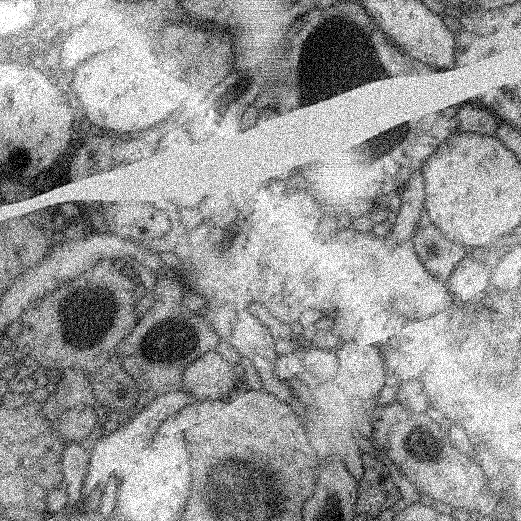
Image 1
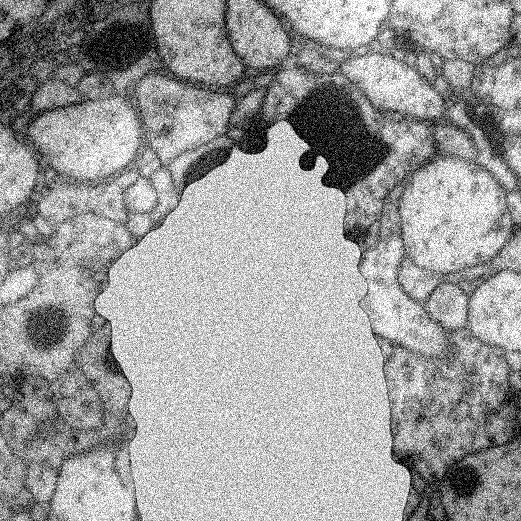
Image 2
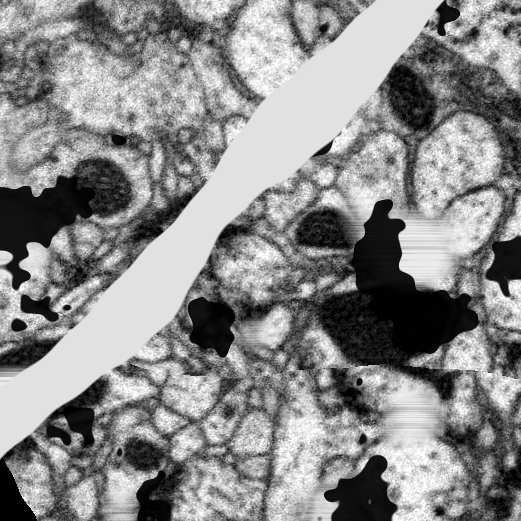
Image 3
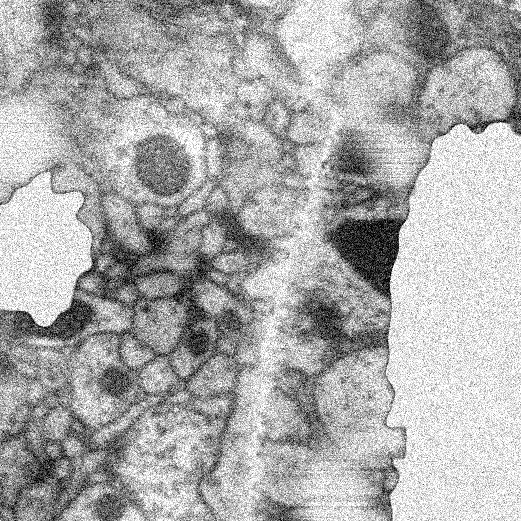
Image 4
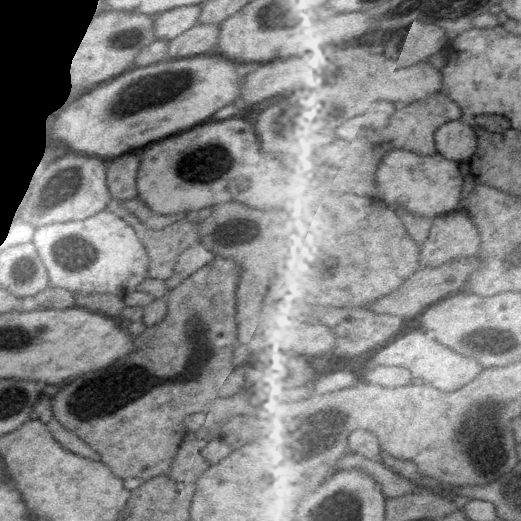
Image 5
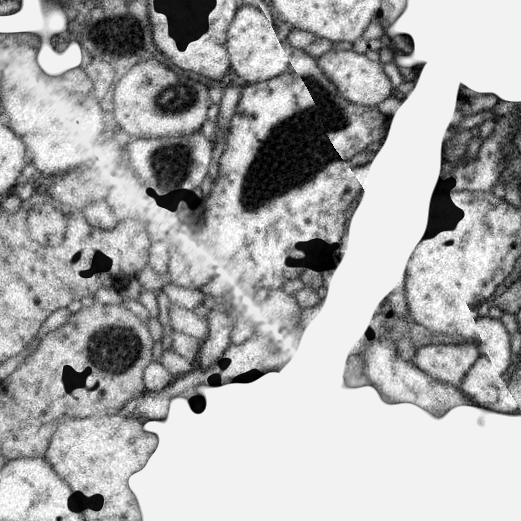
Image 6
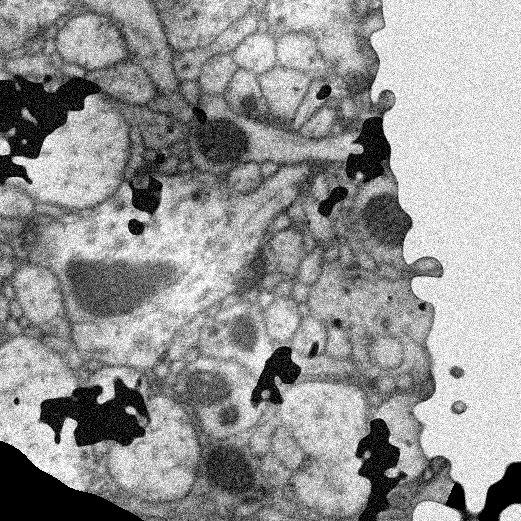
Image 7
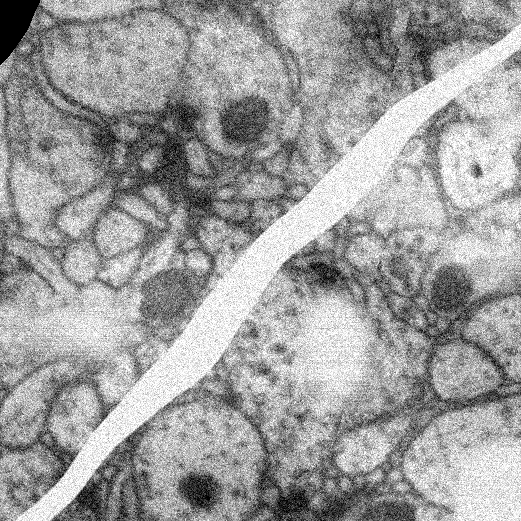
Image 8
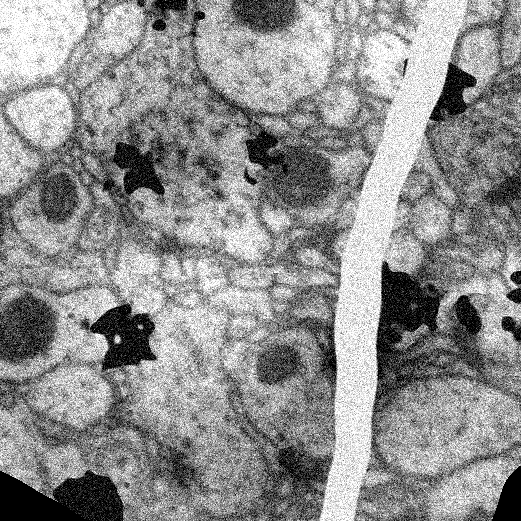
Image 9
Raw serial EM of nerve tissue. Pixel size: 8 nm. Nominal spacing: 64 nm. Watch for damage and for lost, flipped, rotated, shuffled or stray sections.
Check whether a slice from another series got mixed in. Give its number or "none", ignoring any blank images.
5

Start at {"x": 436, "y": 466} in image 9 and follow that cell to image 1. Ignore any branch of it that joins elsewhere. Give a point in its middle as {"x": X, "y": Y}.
{"x": 255, "y": 460}

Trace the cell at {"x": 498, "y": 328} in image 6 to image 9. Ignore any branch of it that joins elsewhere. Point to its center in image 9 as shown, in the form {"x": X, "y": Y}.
{"x": 386, "y": 68}

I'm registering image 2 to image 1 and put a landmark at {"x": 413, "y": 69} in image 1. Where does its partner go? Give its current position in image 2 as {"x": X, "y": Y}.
{"x": 397, "y": 129}

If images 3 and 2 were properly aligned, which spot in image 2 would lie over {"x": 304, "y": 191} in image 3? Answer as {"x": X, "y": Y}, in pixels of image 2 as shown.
{"x": 158, "y": 184}

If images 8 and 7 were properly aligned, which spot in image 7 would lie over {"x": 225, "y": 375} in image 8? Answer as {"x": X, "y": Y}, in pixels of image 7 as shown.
{"x": 162, "y": 171}

